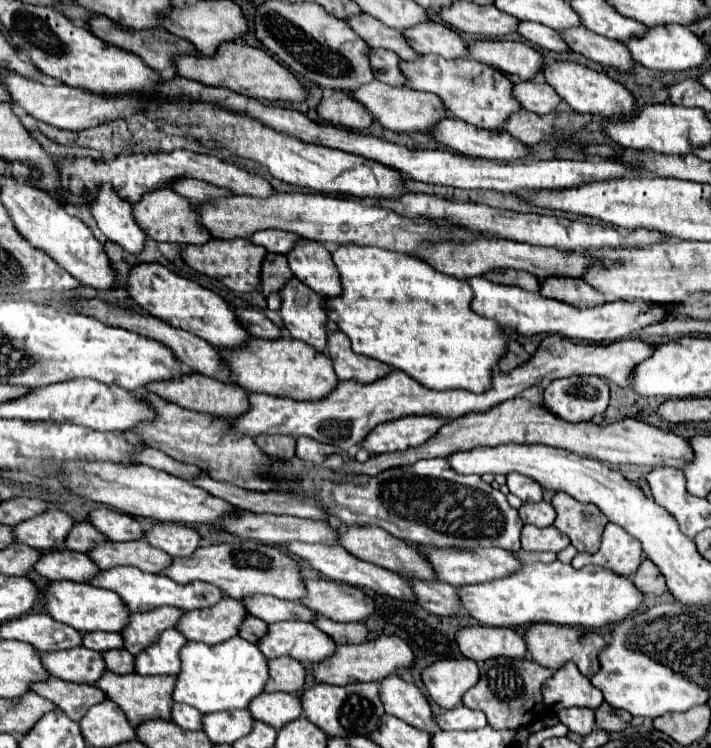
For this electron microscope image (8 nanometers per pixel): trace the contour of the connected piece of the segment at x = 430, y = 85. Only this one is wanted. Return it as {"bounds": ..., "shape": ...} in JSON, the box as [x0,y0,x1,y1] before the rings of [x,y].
{"bounds":[401,54,521,130],"shape":[[[427,54],[423,58],[415,58],[413,62],[401,60],[401,70],[405,72],[407,80],[405,86],[413,90],[431,92],[441,98],[445,104],[445,110],[477,128],[497,130],[501,124],[509,118],[511,112],[521,110],[517,100],[513,100],[511,88],[513,84],[501,74],[499,70],[493,70],[491,66],[485,66],[473,58],[457,58],[457,60],[445,60],[435,54]]]}

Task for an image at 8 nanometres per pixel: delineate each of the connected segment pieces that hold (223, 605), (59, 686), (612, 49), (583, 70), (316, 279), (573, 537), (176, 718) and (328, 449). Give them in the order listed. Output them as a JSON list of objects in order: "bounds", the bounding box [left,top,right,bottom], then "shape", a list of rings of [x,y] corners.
[{"bounds":[177,598,247,644],"shape":[[[223,598],[217,606],[209,610],[189,610],[185,618],[177,624],[177,632],[181,632],[187,640],[203,642],[203,644],[219,644],[233,636],[237,636],[237,628],[247,616],[245,606],[235,598]]]},{"bounds":[33,678,105,722],"shape":[[[47,678],[45,682],[37,682],[33,692],[51,700],[59,710],[63,710],[71,720],[79,722],[79,718],[93,706],[105,700],[105,694],[91,684],[73,684],[57,678]]]},{"bounds":[559,26,633,70],"shape":[[[583,26],[561,30],[559,34],[561,34],[561,38],[565,38],[565,44],[569,46],[569,50],[583,54],[585,58],[589,58],[597,64],[613,66],[613,68],[621,68],[621,70],[633,68],[631,54],[623,42],[593,34]]]},{"bounds":[541,62,635,118],"shape":[[[553,62],[543,66],[541,70],[543,80],[575,110],[575,112],[583,112],[583,114],[597,114],[601,118],[619,118],[629,116],[635,110],[635,98],[633,94],[621,86],[619,82],[611,80],[609,76],[605,76],[603,72],[591,70],[587,66],[575,64],[575,62]]]},{"bounds":[287,240,341,298],"shape":[[[313,240],[299,242],[287,258],[293,274],[311,290],[327,298],[341,294],[341,276],[337,274],[331,254],[323,244]]]},{"bounds":[551,492,609,554],"shape":[[[557,492],[551,504],[557,512],[553,526],[563,534],[567,534],[571,544],[579,552],[589,552],[589,554],[597,552],[603,528],[609,522],[605,514],[601,514],[597,506],[577,502],[565,492]]]},{"bounds":[171,704,201,730],"shape":[[[173,704],[171,720],[185,730],[201,730],[201,712],[197,712],[193,706]]]},{"bounds":[297,438,335,466],"shape":[[[297,438],[297,458],[307,462],[307,464],[313,464],[313,466],[321,466],[325,462],[327,456],[331,456],[335,452],[333,446],[329,444],[321,444],[313,438]]]}]

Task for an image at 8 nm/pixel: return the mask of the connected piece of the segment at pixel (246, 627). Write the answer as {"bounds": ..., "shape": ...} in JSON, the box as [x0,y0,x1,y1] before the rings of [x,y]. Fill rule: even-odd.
{"bounds":[239,616,267,642],"shape":[[[249,616],[245,618],[245,622],[241,624],[241,630],[239,630],[239,636],[249,640],[249,642],[257,642],[265,636],[267,632],[267,624],[263,620],[257,620],[255,616]]]}

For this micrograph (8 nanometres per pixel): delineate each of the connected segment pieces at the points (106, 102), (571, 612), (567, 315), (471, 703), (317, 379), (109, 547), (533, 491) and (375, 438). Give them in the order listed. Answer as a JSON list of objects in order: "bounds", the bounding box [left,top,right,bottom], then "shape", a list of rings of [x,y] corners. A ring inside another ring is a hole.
[{"bounds":[1,70,141,130],"shape":[[[1,70],[1,82],[9,90],[9,96],[13,98],[13,102],[17,106],[21,106],[27,114],[31,114],[33,118],[37,118],[41,122],[47,122],[51,126],[65,128],[65,130],[85,130],[85,128],[93,128],[93,126],[99,126],[99,124],[109,122],[109,120],[135,116],[137,114],[137,102],[141,102],[137,96],[101,98],[101,96],[91,94],[87,90],[71,88],[71,86],[65,86],[65,84],[43,86],[35,80],[27,80],[23,76],[9,74],[5,70]]]},{"bounds":[457,560,643,628],"shape":[[[561,560],[551,564],[523,564],[521,570],[509,574],[509,578],[459,586],[457,596],[461,598],[461,608],[487,626],[529,626],[535,622],[551,622],[561,626],[599,628],[621,622],[643,604],[643,594],[633,586],[631,578],[617,576],[601,566],[575,570]]]},{"bounds":[467,278,671,342],"shape":[[[471,278],[467,280],[469,286],[475,292],[475,298],[471,302],[471,310],[497,320],[501,326],[513,326],[519,334],[531,336],[531,334],[561,334],[569,340],[589,340],[589,342],[613,342],[629,338],[631,334],[639,332],[645,326],[659,324],[665,320],[671,320],[671,308],[667,304],[653,304],[647,300],[631,300],[631,298],[619,298],[611,300],[597,308],[575,308],[565,302],[543,298],[539,292],[527,292],[521,288],[511,286],[499,286],[495,282],[489,282],[485,278]]]},{"bounds":[463,658,553,730],"shape":[[[491,658],[479,664],[481,678],[473,690],[465,692],[463,704],[467,708],[477,708],[485,712],[487,724],[495,730],[517,730],[531,724],[543,716],[543,696],[541,684],[553,674],[549,668],[539,666],[529,658]],[[513,678],[523,678],[523,688],[513,694]]]},{"bounds":[221,338,339,400],"shape":[[[251,338],[241,350],[221,350],[221,358],[225,358],[229,370],[233,370],[233,382],[249,392],[289,396],[293,400],[317,400],[325,398],[339,382],[333,364],[325,354],[319,354],[305,342],[291,338]]]},{"bounds":[87,540,171,574],"shape":[[[105,540],[97,546],[93,546],[93,550],[89,550],[87,556],[101,570],[113,568],[113,566],[135,566],[135,568],[149,572],[149,574],[161,572],[171,562],[169,554],[149,546],[145,540],[133,540],[133,542]]]},{"bounds":[507,472,543,502],"shape":[[[517,472],[507,474],[507,486],[509,486],[509,492],[515,494],[517,498],[521,498],[523,502],[541,502],[543,500],[541,486],[529,476],[521,476]]]},{"bounds":[361,416,449,454],"shape":[[[403,416],[399,420],[379,424],[375,430],[367,434],[361,446],[369,454],[407,450],[411,446],[425,444],[447,422],[449,418],[441,416]]]}]

